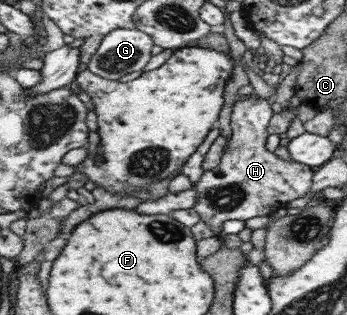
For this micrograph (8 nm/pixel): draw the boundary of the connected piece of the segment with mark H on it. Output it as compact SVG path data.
M252 91L250 93L252 96L233 104L230 119L232 132L218 166L203 171L199 180L191 184L191 189L197 191L197 202L192 209L201 221L209 225L214 234L221 234L221 224L227 220L246 221L253 216L268 216L275 210L285 207L288 201L305 196L311 186L313 168L295 162L286 162L265 149L265 139L269 135L266 129L273 118L273 112L266 100L258 98Z

